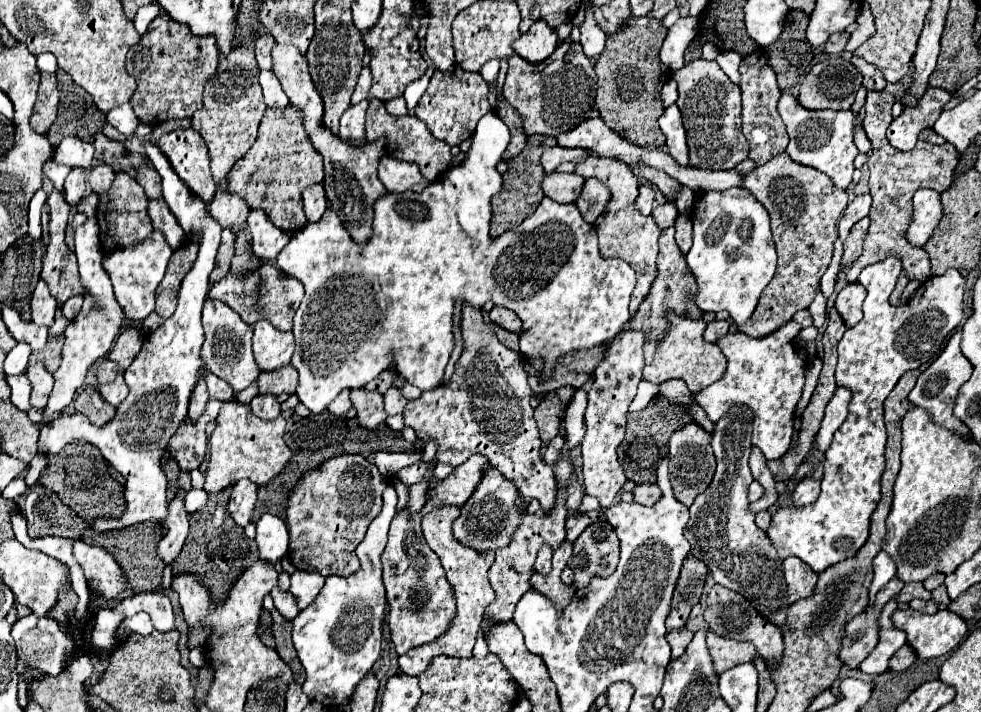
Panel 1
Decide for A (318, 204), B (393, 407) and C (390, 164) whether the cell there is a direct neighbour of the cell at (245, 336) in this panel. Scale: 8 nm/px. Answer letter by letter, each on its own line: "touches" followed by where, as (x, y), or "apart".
A: apart
B: apart
C: apart

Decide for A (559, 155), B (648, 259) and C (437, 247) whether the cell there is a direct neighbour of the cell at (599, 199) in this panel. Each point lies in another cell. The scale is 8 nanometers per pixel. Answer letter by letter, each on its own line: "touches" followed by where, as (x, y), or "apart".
A: apart
B: touches (607, 189)
C: touches (582, 215)

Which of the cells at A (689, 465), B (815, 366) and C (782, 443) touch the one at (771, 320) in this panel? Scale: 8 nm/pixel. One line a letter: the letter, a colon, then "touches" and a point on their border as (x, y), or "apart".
A: apart
B: apart
C: touches (767, 334)

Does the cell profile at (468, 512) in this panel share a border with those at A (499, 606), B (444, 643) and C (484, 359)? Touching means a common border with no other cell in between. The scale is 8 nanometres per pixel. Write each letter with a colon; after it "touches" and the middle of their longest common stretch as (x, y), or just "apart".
A: touches (513, 534)
B: touches (462, 543)
C: touches (506, 477)

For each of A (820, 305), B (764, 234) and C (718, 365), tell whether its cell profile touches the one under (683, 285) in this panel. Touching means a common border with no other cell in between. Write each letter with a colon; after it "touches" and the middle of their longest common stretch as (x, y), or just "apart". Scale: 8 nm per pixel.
A: apart
B: touches (696, 282)
C: touches (669, 328)

